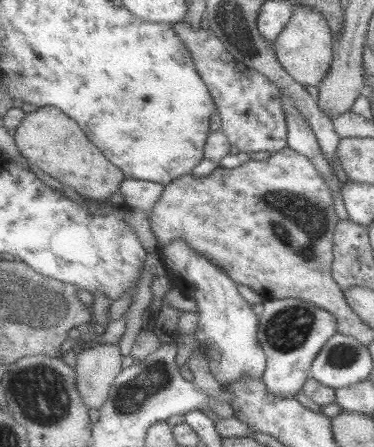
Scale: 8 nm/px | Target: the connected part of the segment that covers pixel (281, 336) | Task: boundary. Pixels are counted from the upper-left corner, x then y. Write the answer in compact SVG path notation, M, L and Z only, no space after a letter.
M296 297L264 300L262 304L264 305L264 312L258 318L258 340L267 360L262 380L266 383L272 396L284 398L296 396L307 378L312 377L312 363L315 356L320 353L329 338L338 332L336 317L318 305Z

